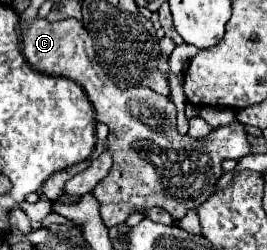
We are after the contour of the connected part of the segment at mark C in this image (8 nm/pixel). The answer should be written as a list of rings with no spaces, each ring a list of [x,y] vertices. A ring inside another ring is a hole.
[[[34,17],[32,21],[20,19],[20,29],[22,29],[22,43],[24,43],[24,57],[26,61],[40,73],[46,75],[58,75],[58,77],[68,77],[76,81],[88,101],[94,107],[96,121],[104,123],[110,127],[110,137],[108,137],[108,149],[112,153],[114,165],[112,171],[96,185],[94,197],[100,203],[100,215],[106,227],[114,227],[122,221],[128,219],[134,211],[144,211],[150,207],[160,207],[166,213],[170,213],[172,219],[182,219],[186,217],[188,211],[196,211],[204,201],[208,201],[214,191],[216,191],[216,181],[222,177],[222,161],[224,159],[240,159],[250,153],[250,143],[246,139],[244,125],[234,121],[222,127],[212,129],[206,137],[194,139],[190,135],[180,135],[176,129],[176,107],[172,99],[154,93],[148,87],[128,87],[120,89],[114,85],[114,81],[102,71],[102,67],[96,61],[96,53],[92,47],[92,39],[88,31],[82,27],[80,21],[76,19],[60,19],[60,21],[46,21],[40,17]]]

